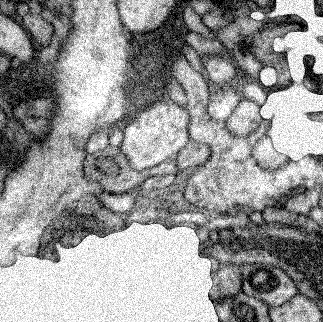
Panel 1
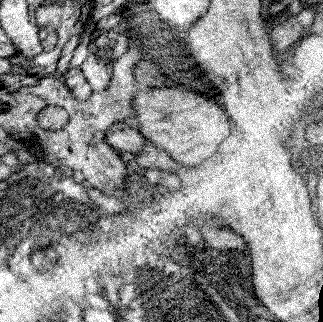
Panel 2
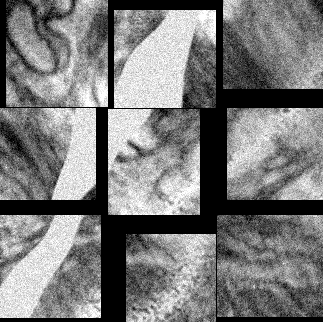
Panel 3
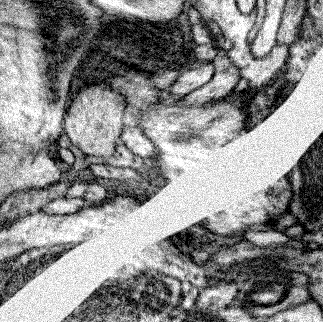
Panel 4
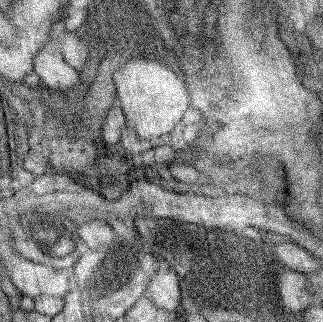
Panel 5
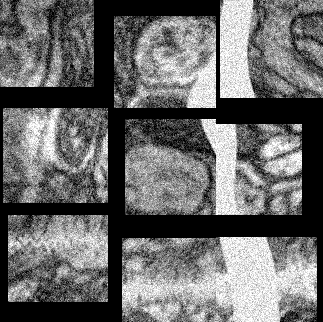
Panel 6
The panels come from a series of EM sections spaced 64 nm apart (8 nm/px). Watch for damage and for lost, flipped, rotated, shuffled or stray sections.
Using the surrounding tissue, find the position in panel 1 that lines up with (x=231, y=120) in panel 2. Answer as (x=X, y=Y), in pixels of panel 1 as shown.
(x=126, y=128)

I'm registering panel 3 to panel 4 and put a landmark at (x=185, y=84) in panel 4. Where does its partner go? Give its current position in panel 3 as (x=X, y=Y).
(x=143, y=136)

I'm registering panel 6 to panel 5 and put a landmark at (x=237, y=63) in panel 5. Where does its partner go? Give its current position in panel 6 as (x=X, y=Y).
(x=64, y=112)

